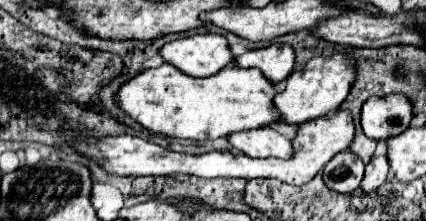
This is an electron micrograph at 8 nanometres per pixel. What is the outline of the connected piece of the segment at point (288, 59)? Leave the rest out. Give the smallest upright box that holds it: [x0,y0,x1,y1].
[236,44,296,84]

